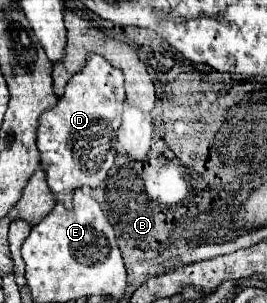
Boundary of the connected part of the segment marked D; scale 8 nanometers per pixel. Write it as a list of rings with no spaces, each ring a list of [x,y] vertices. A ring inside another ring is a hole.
[[[89,52],[85,66],[69,78],[57,104],[41,114],[37,128],[41,164],[47,174],[49,188],[65,206],[71,204],[75,188],[99,186],[113,166],[117,154],[115,136],[121,124],[123,102],[125,90],[121,70],[111,66],[101,54]]]

